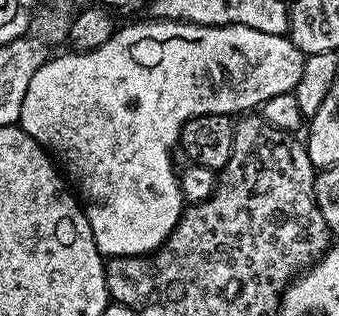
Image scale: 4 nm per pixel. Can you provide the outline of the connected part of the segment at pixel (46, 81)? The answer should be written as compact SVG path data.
M148 20L141 21L138 25L125 25L122 29L120 26L113 32L111 39L107 39L103 47L95 47L95 51L86 53L65 51L62 57L54 56L47 60L35 71L31 83L28 84L19 120L21 130L31 135L31 139L35 139L52 154L56 164L68 174L71 181L71 176L73 176L72 184L83 202L85 218L87 223L91 223L97 249L105 259L152 255L161 248L161 244L169 238L171 231L179 223L183 212L183 198L179 173L173 168L173 150L178 148L181 129L186 123L199 115L215 115L216 113L241 115L246 111L256 110L258 106L271 100L273 96L292 93L297 88L305 66L306 54L300 53L288 36L267 35L263 31L255 31L251 27L242 25L193 25L189 21Z

